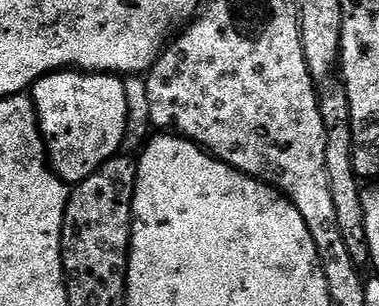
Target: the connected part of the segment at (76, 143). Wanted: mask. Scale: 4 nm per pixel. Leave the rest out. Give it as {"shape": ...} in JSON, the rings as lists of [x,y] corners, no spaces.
{"shape":[[[65,68],[45,74],[30,88],[52,171],[65,184],[86,180],[107,158],[121,153],[127,126],[124,81],[123,77],[114,74]]]}

